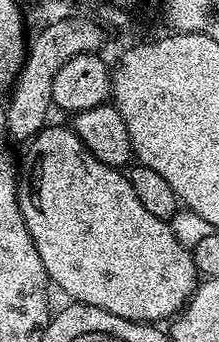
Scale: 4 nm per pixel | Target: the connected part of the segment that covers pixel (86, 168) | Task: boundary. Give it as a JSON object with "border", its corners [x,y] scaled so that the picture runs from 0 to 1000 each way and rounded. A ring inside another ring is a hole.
{"border":[[[210,365],[192,371],[187,386],[151,398],[128,421],[132,444],[114,453],[114,491],[100,485],[87,500],[78,529],[78,585],[87,588],[87,611],[105,623],[105,646],[123,646],[123,670],[142,681],[142,705],[160,705],[160,728],[178,728],[178,751],[205,778],[205,801],[224,807],[237,836],[265,839],[311,871],[338,886],[374,886],[379,892],[416,892],[470,904],[489,915],[525,915],[525,927],[562,927],[566,933],[603,933],[616,944],[712,947],[712,933],[785,936],[858,886],[863,871],[881,865],[900,848],[909,807],[900,781],[881,772],[881,749],[868,725],[840,722],[808,699],[808,678],[758,643],[708,635],[653,599],[653,588],[635,588],[635,576],[616,576],[616,553],[598,553],[584,509],[557,506],[539,491],[470,482],[470,471],[452,471],[393,442],[388,415],[333,386],[329,368],[242,371],[247,365]]]}

